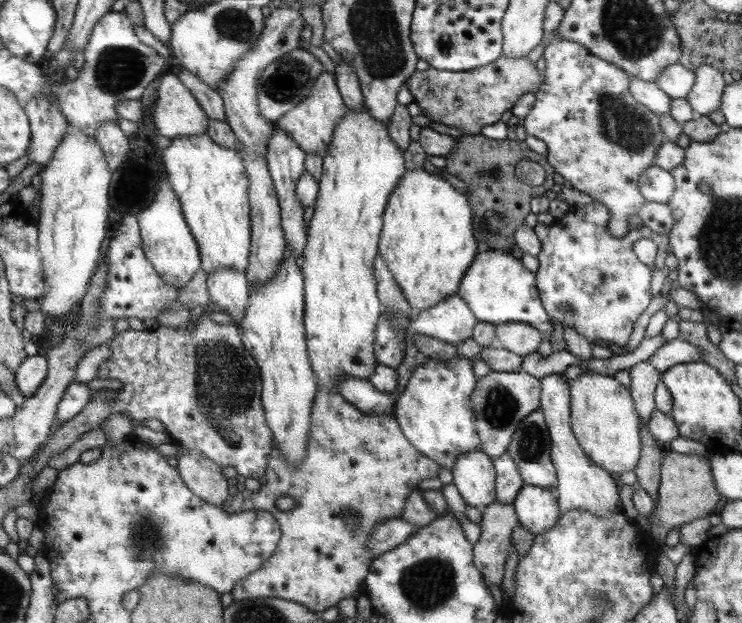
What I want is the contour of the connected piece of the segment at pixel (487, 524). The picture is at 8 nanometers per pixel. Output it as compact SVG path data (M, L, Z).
M493 503L481 511L480 534L473 545L473 563L486 584L499 585L504 578L510 537L518 524L511 505Z

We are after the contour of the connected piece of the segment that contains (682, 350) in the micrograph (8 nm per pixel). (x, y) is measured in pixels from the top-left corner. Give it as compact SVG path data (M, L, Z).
M679 336L665 341L659 349L655 350L655 353L649 358L649 364L662 374L667 370L675 366L675 364L685 364L686 362L701 361L701 352L699 348L685 340L681 339Z

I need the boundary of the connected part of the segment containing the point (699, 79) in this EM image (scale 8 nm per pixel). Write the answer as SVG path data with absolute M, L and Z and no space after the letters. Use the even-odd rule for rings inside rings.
M699 65L695 69L693 86L684 99L692 107L695 115L708 116L721 106L725 82L721 72L709 65Z

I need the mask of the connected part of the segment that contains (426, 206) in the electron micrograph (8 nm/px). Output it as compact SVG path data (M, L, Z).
M419 168L404 171L404 176L393 189L384 210L383 228L377 248L393 280L399 285L407 303L411 305L412 317L437 305L441 299L458 294L461 277L468 272L468 266L472 264L477 254L472 216L468 198L435 173L428 173Z

